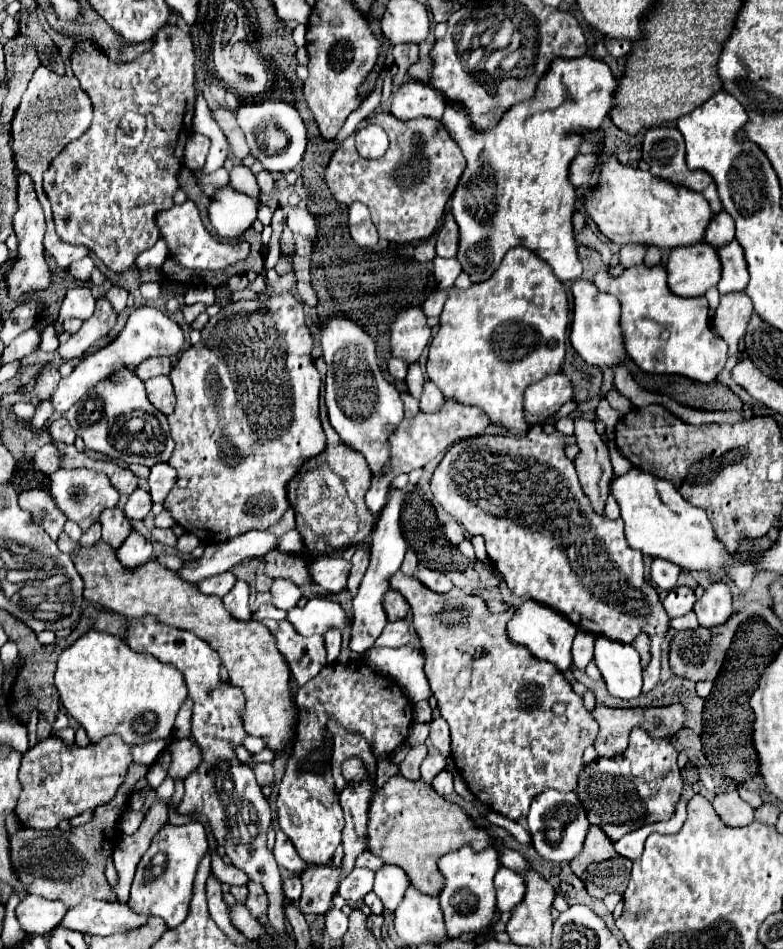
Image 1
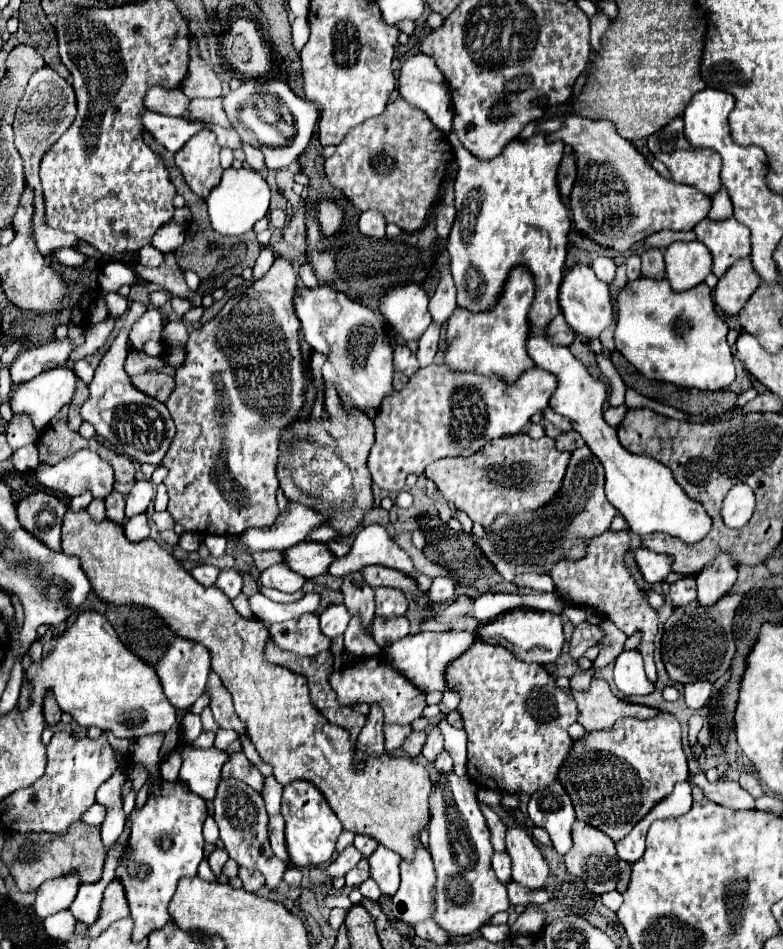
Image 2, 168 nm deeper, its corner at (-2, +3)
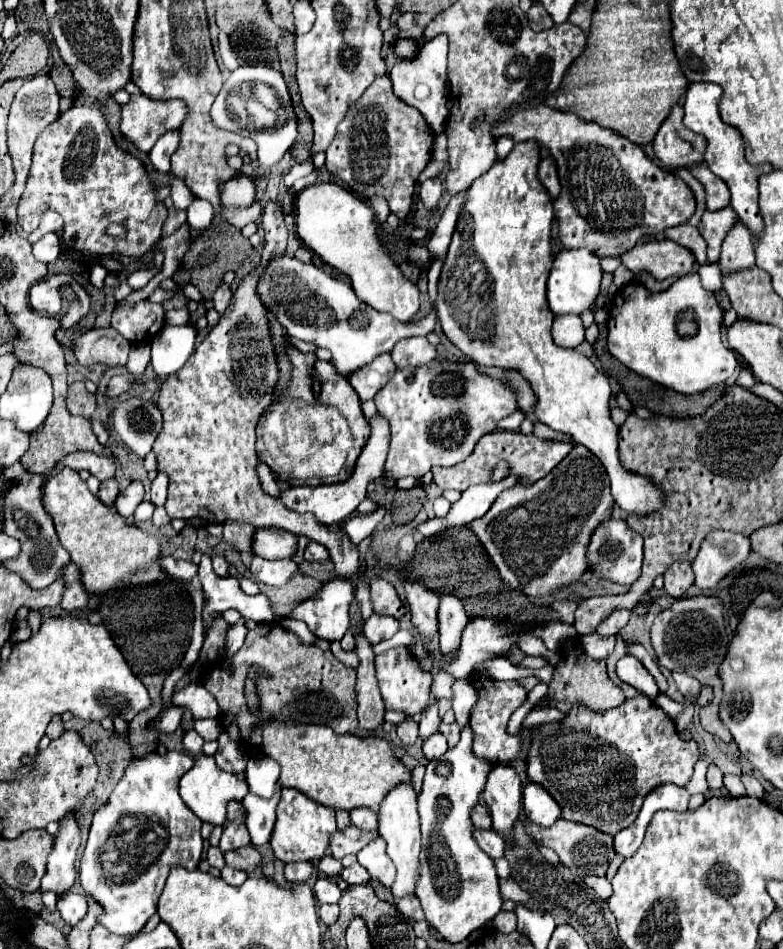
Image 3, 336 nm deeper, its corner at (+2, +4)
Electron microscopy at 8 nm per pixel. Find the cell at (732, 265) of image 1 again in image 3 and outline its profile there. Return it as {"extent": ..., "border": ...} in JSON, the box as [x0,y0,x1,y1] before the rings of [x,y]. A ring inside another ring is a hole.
{"extent":[697,207,737,263],"border":[[[731,207],[703,213],[703,219],[701,219],[697,229],[701,231],[703,239],[707,241],[707,259],[709,259],[709,263],[719,261],[721,245],[723,245],[725,237],[729,235],[729,231],[735,227],[735,223],[737,223],[737,215],[731,211]]]}

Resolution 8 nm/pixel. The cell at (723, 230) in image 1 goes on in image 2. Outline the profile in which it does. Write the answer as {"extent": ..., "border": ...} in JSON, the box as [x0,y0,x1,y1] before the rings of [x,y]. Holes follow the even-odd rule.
{"extent":[709,188,733,220],"border":[[[721,188],[715,196],[711,196],[711,210],[709,210],[709,218],[711,220],[725,220],[733,216],[733,206],[729,200],[729,194],[725,188]]]}

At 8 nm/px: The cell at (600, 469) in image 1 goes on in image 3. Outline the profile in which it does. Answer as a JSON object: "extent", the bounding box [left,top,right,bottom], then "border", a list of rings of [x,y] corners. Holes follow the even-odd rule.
{"extent":[467,445,613,595],"border":[[[575,445],[573,451],[555,467],[547,477],[529,485],[505,489],[493,503],[493,507],[467,527],[479,537],[487,553],[491,555],[501,579],[527,595],[547,595],[577,581],[587,569],[587,547],[593,531],[611,519],[613,497],[609,493],[609,479],[605,467],[583,445]]]}

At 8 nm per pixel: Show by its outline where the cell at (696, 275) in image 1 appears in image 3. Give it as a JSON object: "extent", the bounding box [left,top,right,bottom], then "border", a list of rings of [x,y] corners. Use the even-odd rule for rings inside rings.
{"extent":[621,239,695,281],"border":[[[661,239],[636,245],[621,255],[621,261],[635,273],[635,279],[641,271],[649,271],[655,279],[663,281],[667,277],[689,275],[695,265],[695,255],[671,239]]]}

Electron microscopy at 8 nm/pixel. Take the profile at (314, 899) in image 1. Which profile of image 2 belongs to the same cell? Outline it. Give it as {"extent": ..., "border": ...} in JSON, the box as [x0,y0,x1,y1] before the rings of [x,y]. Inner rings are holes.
{"extent":[311,844,363,884],"border":[[[349,844],[325,870],[321,870],[321,868],[311,870],[311,878],[317,884],[325,882],[325,880],[335,880],[337,876],[345,876],[361,858],[363,858],[363,854],[357,852],[357,848],[353,844]]]}

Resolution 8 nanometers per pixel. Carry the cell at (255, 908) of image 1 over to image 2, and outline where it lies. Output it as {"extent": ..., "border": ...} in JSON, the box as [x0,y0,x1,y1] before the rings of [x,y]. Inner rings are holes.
{"extent":[239,868,265,892],"border":[[[239,868],[239,878],[243,880],[243,888],[247,892],[259,892],[265,884],[265,878],[261,872],[255,870],[247,870],[247,868]]]}

